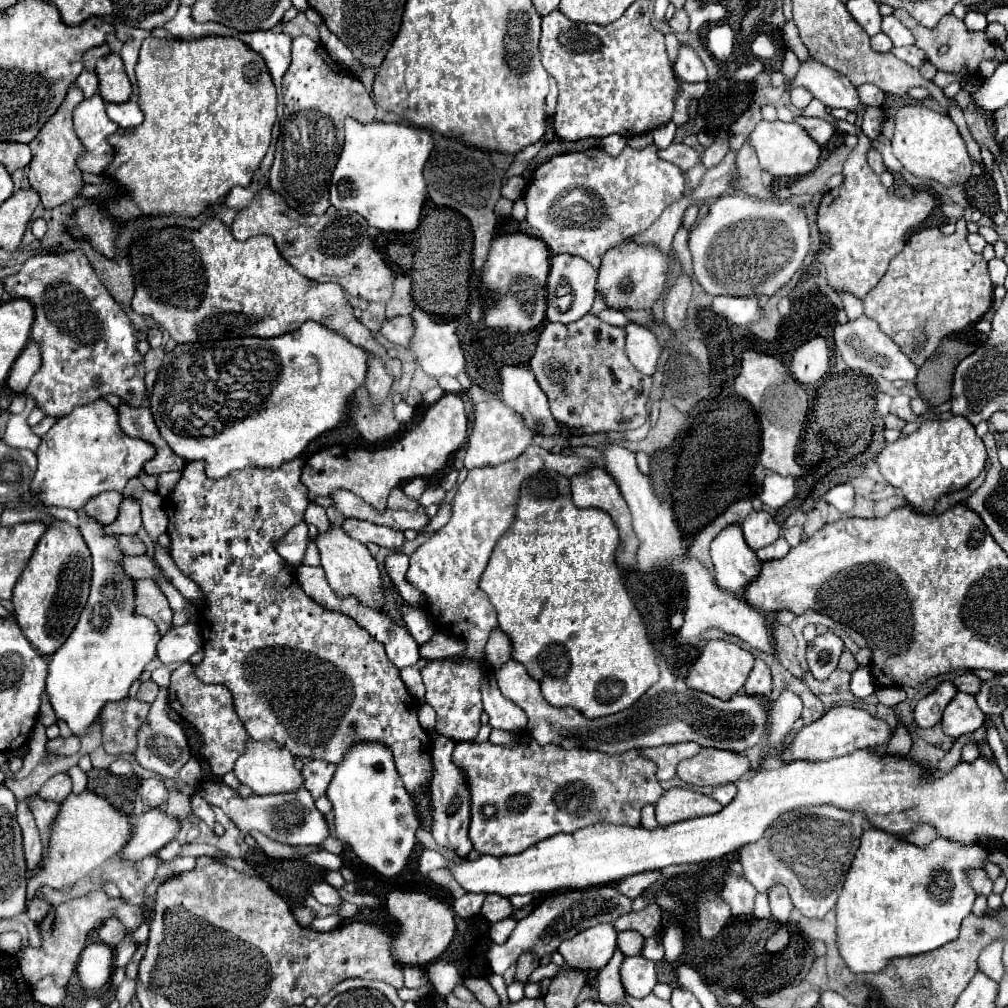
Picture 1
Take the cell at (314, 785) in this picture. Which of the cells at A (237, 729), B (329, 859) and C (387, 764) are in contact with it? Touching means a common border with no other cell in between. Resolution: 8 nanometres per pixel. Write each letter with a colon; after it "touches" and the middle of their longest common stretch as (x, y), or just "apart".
A: apart
B: apart
C: touches (331, 779)

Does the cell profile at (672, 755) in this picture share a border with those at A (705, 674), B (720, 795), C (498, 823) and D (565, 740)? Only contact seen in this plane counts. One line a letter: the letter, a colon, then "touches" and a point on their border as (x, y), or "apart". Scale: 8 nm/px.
A: apart
B: apart
C: touches (653, 761)
D: touches (673, 744)

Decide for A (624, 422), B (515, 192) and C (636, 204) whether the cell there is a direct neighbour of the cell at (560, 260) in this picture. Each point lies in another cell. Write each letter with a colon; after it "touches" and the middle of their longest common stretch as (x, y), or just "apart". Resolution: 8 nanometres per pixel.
A: touches (569, 322)
B: apart
C: touches (578, 256)

